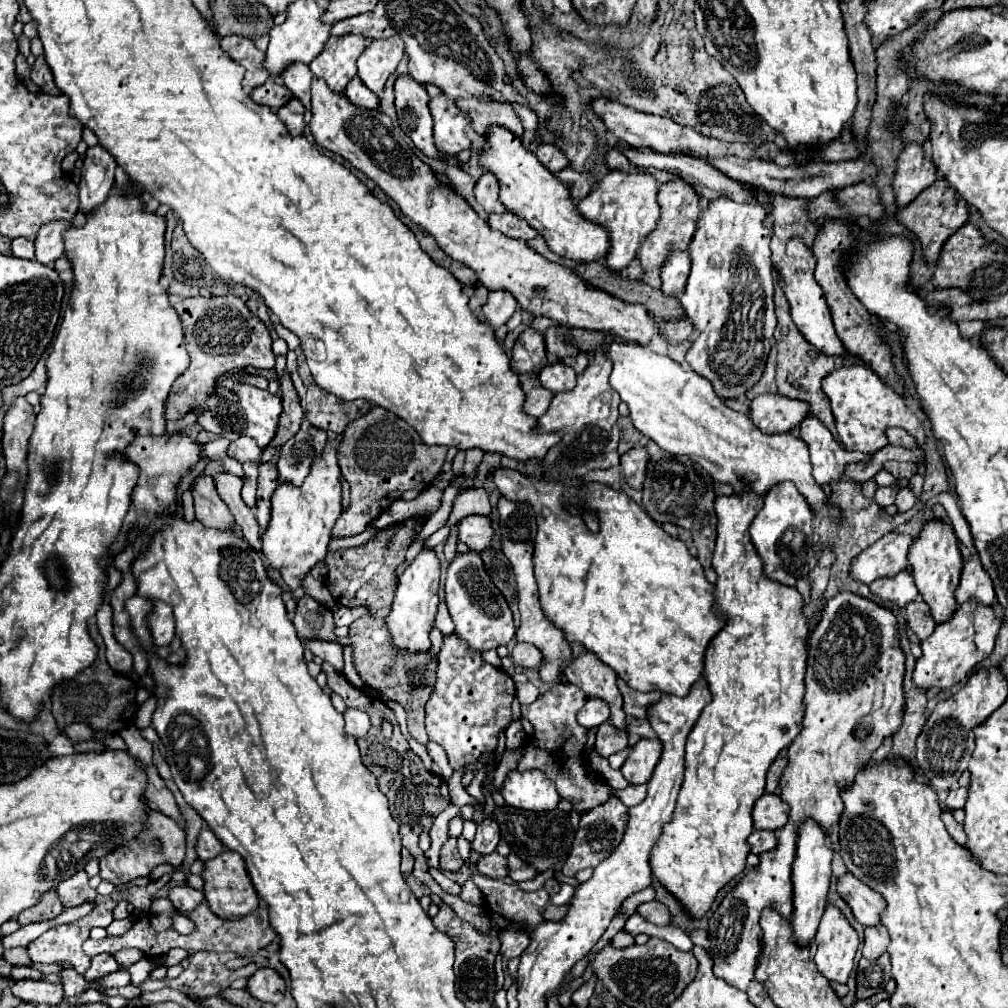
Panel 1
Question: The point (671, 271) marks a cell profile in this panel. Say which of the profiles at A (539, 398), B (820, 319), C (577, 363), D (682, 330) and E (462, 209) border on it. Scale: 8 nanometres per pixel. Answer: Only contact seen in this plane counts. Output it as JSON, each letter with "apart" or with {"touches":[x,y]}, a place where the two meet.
{"A":"apart","B":"apart","C":"apart","D":"apart","E":{"touches":[665,294]}}

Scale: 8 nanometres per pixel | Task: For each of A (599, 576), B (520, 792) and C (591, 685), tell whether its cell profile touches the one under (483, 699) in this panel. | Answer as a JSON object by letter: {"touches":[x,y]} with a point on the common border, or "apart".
{"A":"apart","B":"apart","C":"apart"}

